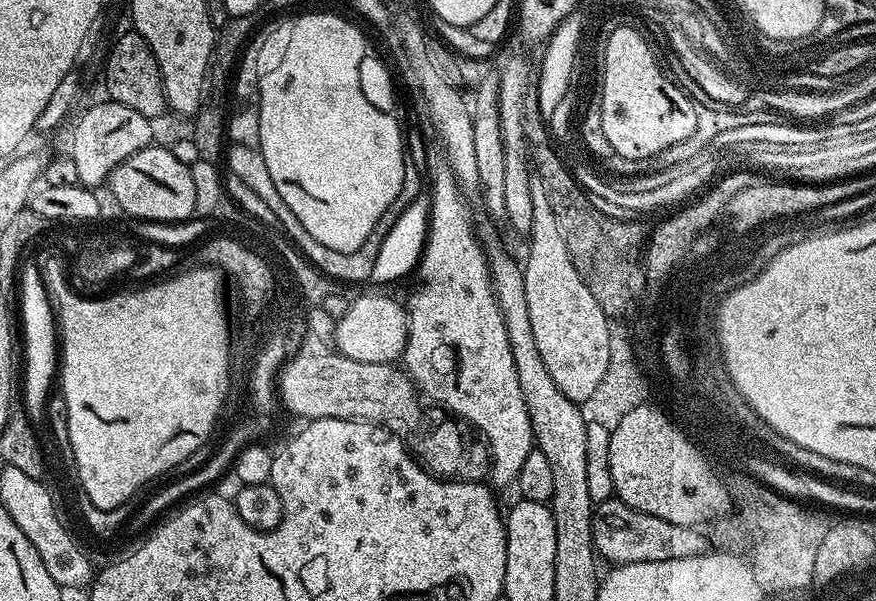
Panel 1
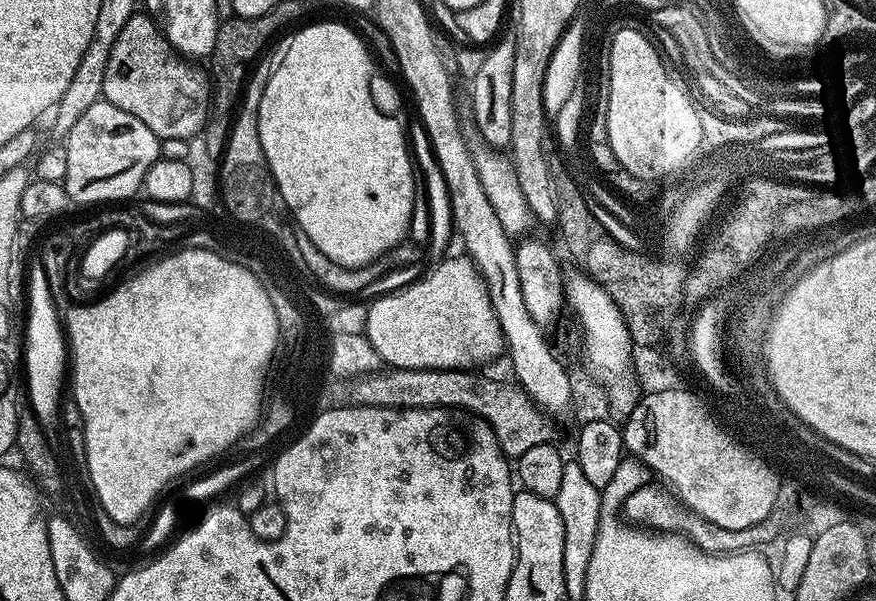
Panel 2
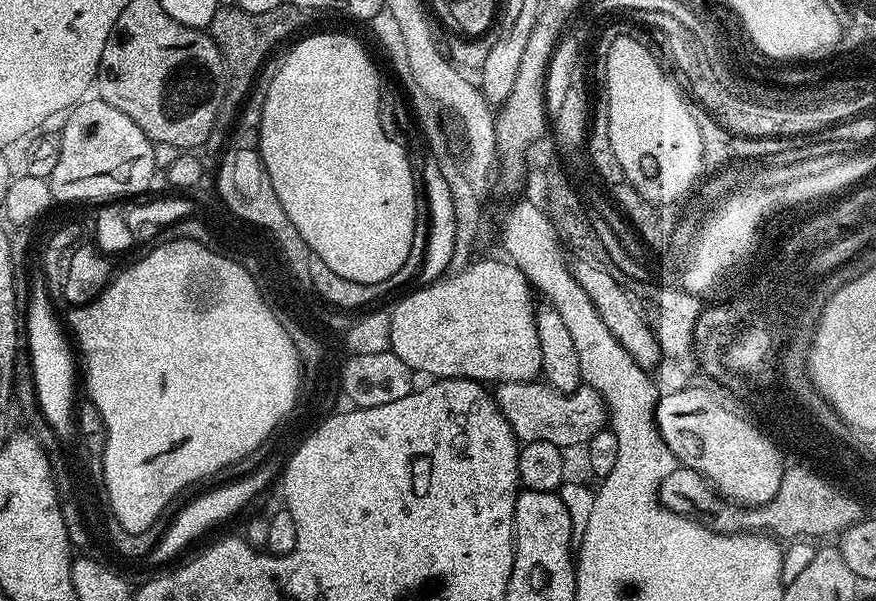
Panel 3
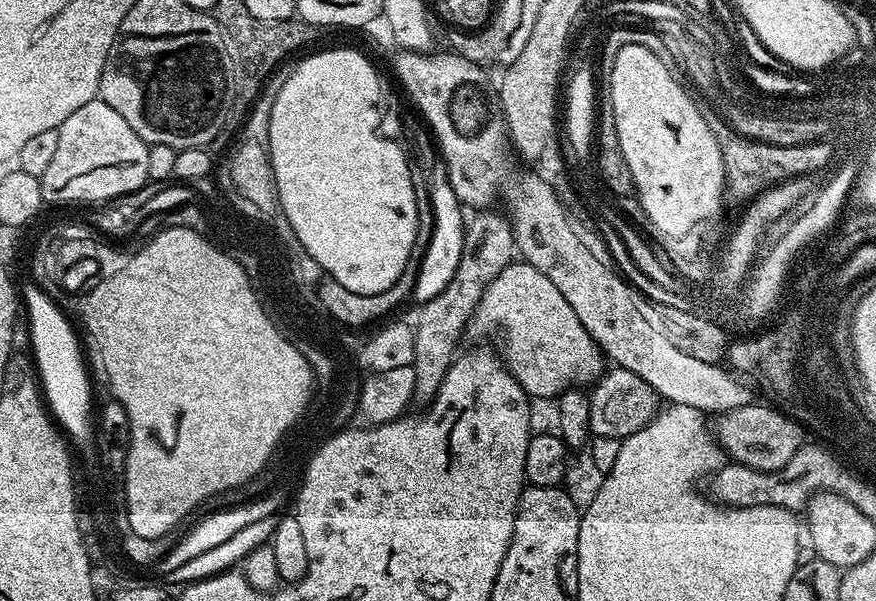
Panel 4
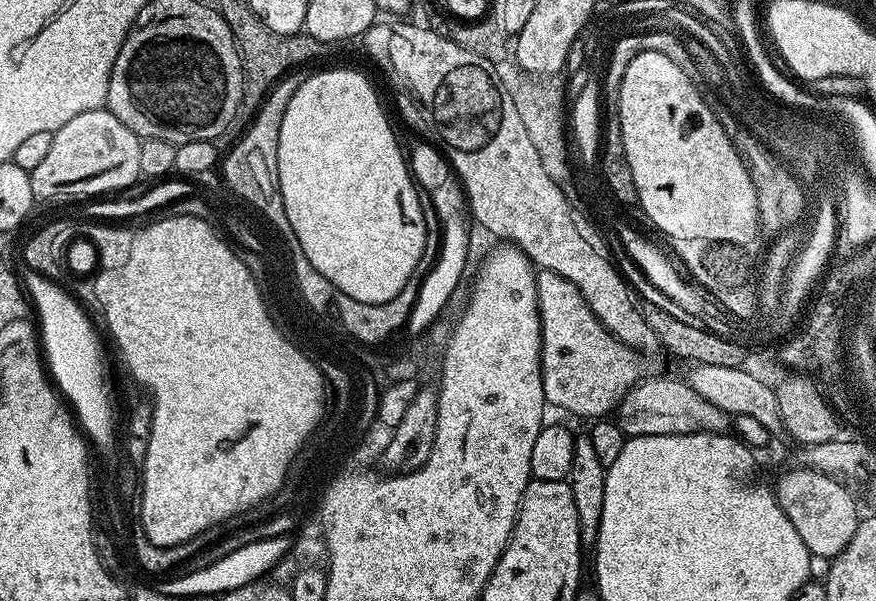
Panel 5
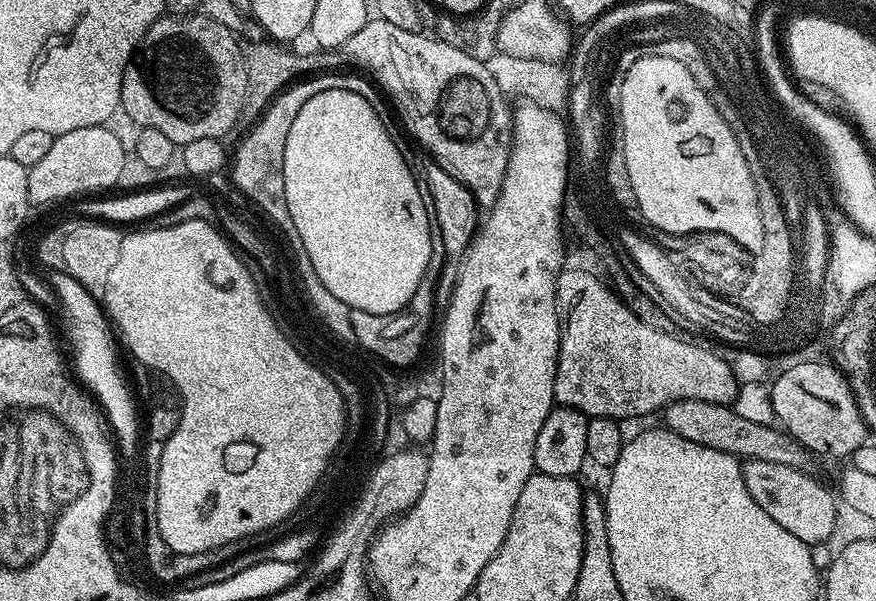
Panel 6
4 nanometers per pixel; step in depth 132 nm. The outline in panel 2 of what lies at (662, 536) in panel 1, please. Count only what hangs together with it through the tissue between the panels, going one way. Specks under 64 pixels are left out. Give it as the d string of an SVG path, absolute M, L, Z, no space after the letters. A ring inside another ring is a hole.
M652 482L643 484L638 490L634 490L634 494L630 494L630 498L626 498L622 516L629 525L640 530L661 534L677 532L678 534L693 536L697 543L704 545L704 548L712 549L712 551L732 551L734 548L743 548L753 542L762 542L766 533L764 524L755 524L753 528L746 530L726 530L722 526L714 526L714 522L693 515L691 511L676 500L671 492Z

